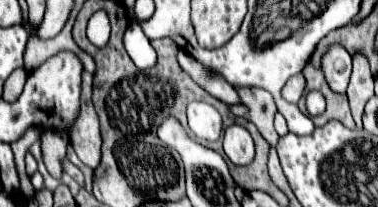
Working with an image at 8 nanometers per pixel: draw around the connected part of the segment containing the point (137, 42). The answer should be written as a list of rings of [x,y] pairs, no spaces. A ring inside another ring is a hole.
[[[137,23],[129,25],[129,29],[125,31],[125,37],[123,37],[123,43],[125,43],[125,49],[127,49],[129,57],[133,59],[133,63],[139,69],[155,67],[157,53],[153,51],[151,41],[145,37],[145,33],[141,31],[141,27]]]

